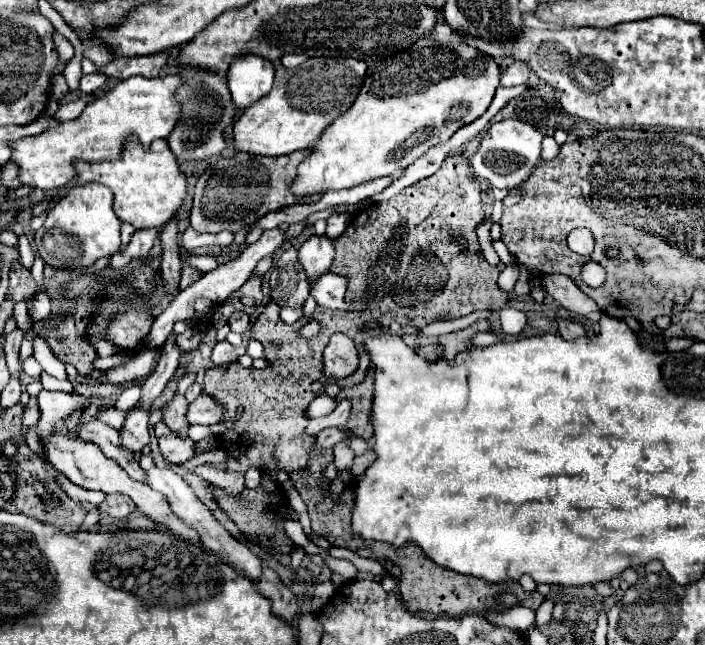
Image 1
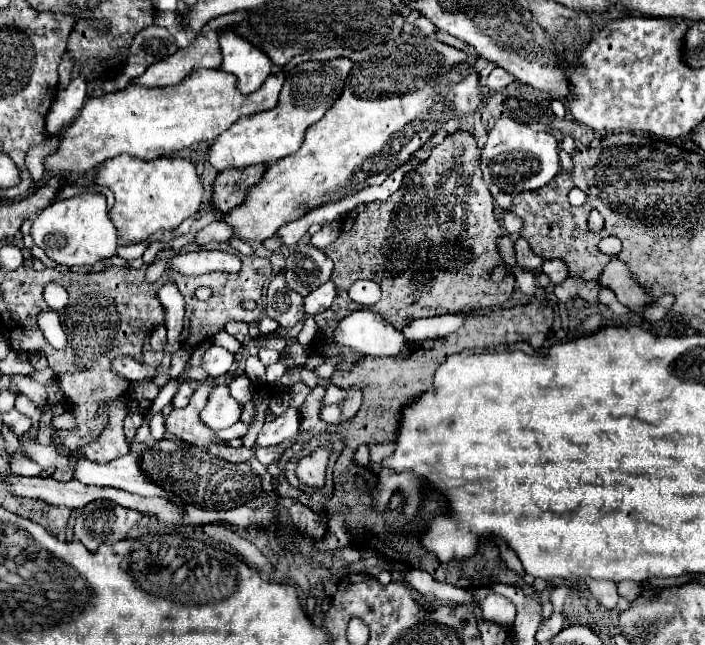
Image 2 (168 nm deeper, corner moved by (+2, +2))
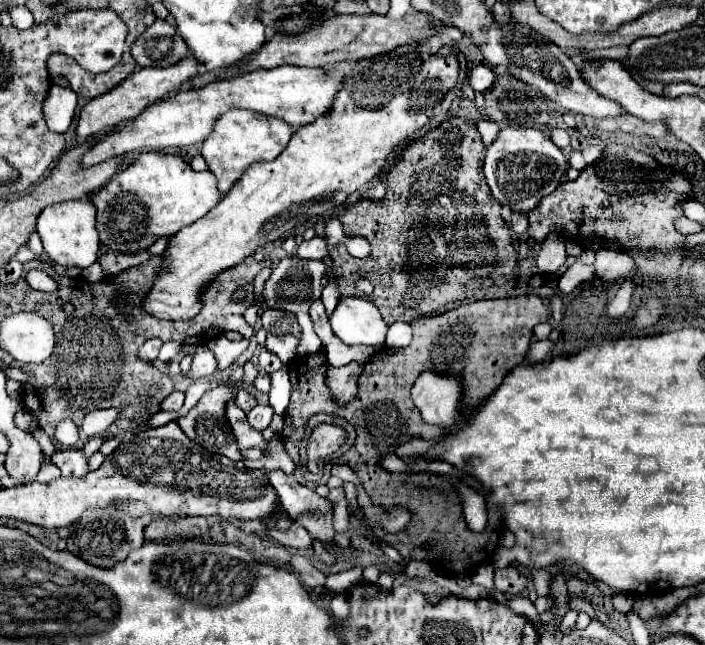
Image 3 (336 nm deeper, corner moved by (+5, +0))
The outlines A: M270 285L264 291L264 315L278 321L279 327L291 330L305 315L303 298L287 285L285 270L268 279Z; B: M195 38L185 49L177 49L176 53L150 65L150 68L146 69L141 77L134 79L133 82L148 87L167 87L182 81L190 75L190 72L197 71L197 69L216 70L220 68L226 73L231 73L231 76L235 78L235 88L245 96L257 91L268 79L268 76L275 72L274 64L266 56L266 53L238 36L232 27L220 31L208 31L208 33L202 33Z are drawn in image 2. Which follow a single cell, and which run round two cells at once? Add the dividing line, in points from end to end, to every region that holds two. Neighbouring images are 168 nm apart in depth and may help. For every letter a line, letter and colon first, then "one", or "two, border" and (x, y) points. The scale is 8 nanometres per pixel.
A: one
B: two, border (220, 31), (218, 39), (222, 55), (220, 67)

